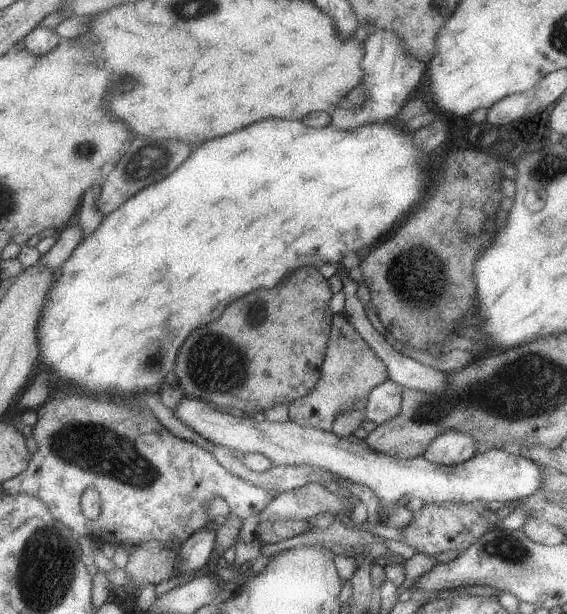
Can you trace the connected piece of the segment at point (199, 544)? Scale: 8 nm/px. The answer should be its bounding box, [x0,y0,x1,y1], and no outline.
[179,527,218,575]

